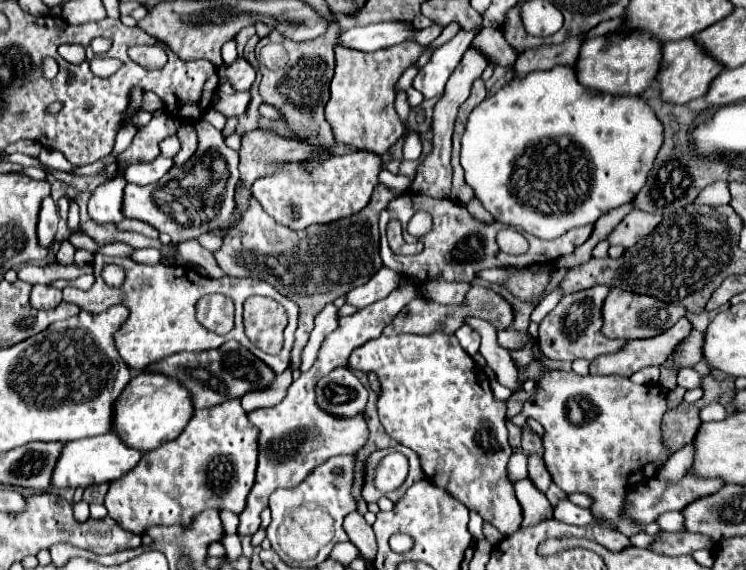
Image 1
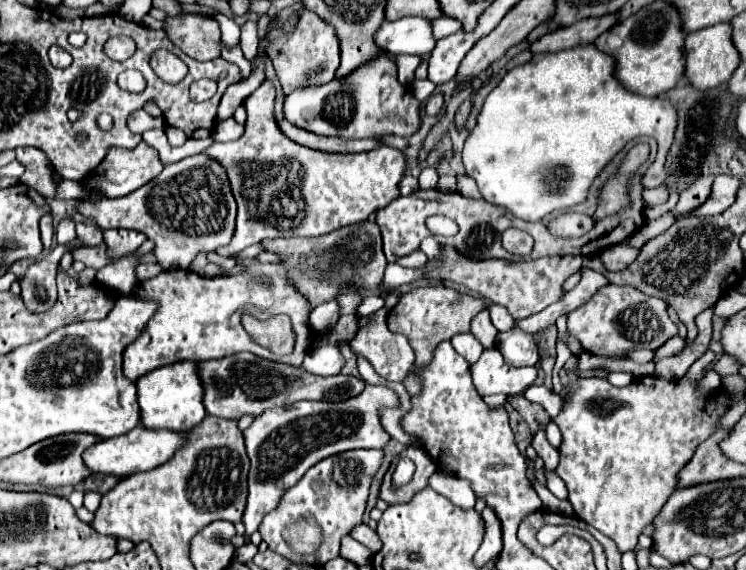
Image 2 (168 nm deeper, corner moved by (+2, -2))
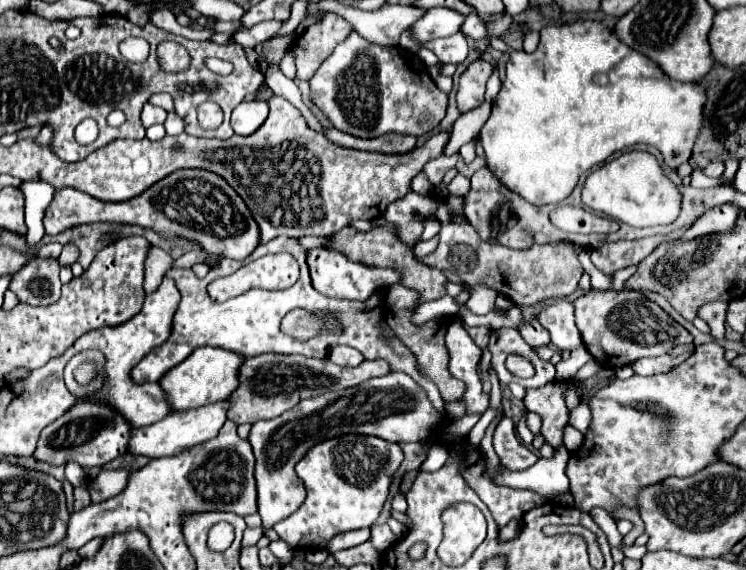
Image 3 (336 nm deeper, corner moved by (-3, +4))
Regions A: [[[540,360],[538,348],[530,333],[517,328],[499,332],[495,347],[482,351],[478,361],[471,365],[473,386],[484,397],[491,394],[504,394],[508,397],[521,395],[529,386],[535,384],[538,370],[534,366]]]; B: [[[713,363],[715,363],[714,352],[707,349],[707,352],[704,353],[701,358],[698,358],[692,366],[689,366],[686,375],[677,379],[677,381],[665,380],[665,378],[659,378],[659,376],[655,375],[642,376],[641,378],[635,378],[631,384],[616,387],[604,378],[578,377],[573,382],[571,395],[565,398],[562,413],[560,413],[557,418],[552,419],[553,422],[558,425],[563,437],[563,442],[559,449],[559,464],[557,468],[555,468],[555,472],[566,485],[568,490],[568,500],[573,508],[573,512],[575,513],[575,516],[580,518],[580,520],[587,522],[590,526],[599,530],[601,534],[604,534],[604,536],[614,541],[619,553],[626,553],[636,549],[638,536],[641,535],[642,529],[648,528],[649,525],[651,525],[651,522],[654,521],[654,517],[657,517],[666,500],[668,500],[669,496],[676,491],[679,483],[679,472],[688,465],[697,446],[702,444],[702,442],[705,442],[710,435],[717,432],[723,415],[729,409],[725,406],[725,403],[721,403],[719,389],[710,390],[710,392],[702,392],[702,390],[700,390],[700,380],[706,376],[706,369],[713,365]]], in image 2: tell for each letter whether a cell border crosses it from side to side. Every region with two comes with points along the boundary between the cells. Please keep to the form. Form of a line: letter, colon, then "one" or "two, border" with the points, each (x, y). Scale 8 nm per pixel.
A: two, border (495, 347), (511, 365), (533, 367)
B: one

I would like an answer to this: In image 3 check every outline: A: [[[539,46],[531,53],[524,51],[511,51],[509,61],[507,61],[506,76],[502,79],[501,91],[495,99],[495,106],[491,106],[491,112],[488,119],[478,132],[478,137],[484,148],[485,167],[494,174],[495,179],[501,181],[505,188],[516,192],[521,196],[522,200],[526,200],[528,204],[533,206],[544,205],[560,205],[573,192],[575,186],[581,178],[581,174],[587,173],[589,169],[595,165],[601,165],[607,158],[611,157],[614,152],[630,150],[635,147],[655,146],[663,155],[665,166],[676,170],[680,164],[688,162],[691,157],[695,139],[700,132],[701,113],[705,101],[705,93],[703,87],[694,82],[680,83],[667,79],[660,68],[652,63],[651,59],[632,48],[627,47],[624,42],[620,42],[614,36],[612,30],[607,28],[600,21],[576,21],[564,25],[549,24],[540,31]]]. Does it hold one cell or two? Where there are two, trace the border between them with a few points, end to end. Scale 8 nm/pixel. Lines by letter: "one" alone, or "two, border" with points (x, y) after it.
A: one

